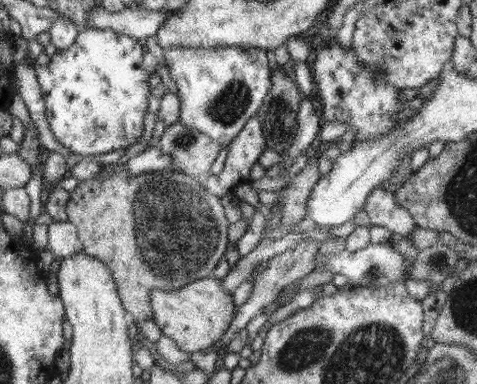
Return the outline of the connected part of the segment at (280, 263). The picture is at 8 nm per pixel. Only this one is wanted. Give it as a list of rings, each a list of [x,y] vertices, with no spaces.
[[[302,240],[302,242],[298,242],[296,246],[292,246],[292,248],[288,248],[288,250],[273,256],[268,261],[266,270],[256,274],[255,281],[253,282],[254,286],[248,300],[237,305],[234,320],[224,334],[224,338],[220,340],[221,348],[228,346],[240,330],[244,330],[244,328],[248,327],[250,320],[252,320],[254,316],[260,316],[266,306],[270,306],[272,302],[275,302],[276,298],[278,298],[286,286],[296,282],[296,280],[300,280],[300,278],[315,270],[314,266],[316,266],[320,242],[321,241],[316,240]]]

